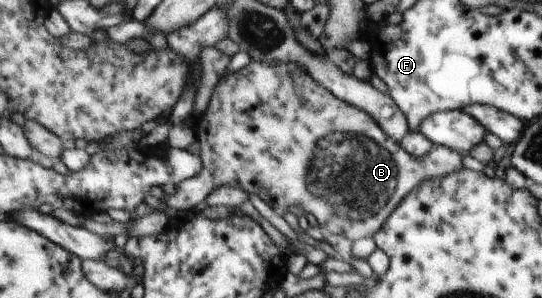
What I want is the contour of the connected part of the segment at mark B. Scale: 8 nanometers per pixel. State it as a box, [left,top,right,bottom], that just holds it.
[160,62,462,241]

